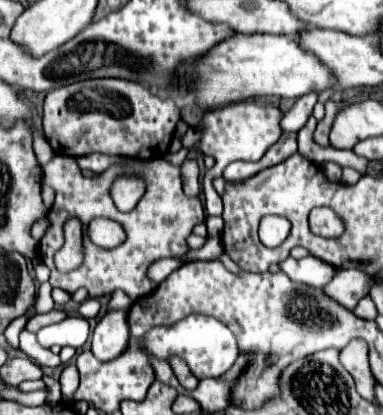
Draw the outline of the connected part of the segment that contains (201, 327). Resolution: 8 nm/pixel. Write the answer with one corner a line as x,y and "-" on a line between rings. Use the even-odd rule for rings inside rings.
190,314
174,326
156,326
145,334
144,340
145,351
150,356
164,360
173,356
184,358
198,380
222,376
232,368
240,354
236,336
232,336
232,332
224,324
220,324
220,320
206,314

